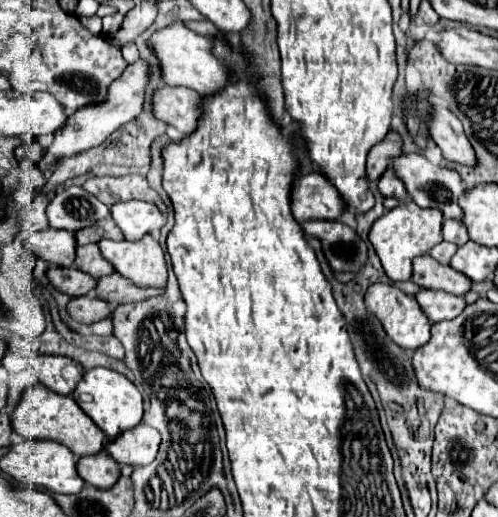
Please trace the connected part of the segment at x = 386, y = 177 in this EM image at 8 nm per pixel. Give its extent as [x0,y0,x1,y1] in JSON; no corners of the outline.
[378,169,406,201]

